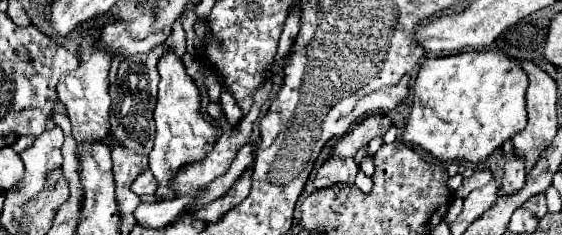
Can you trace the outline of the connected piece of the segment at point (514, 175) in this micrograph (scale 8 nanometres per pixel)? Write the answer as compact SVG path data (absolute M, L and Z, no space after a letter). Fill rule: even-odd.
M507 153L505 163L505 175L501 179L501 195L509 197L513 193L519 193L525 187L525 165L513 157L513 153Z

